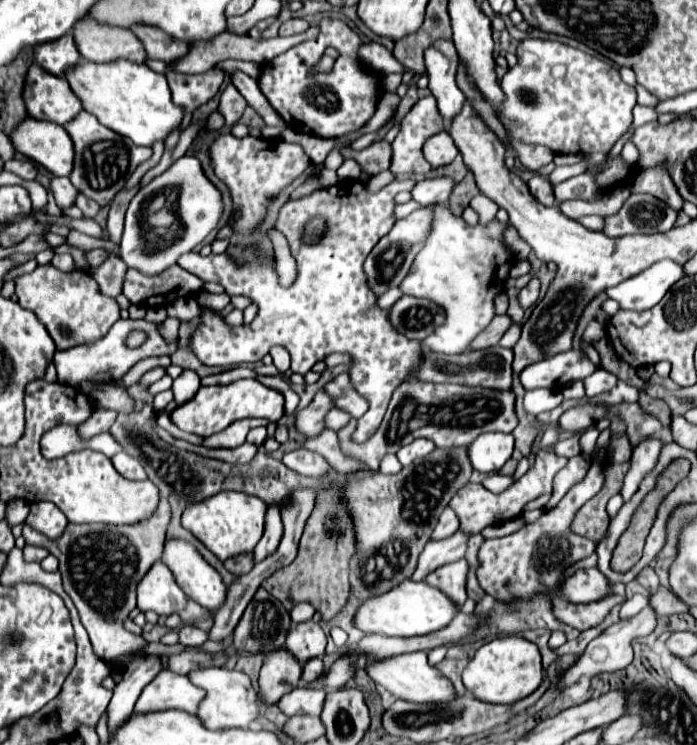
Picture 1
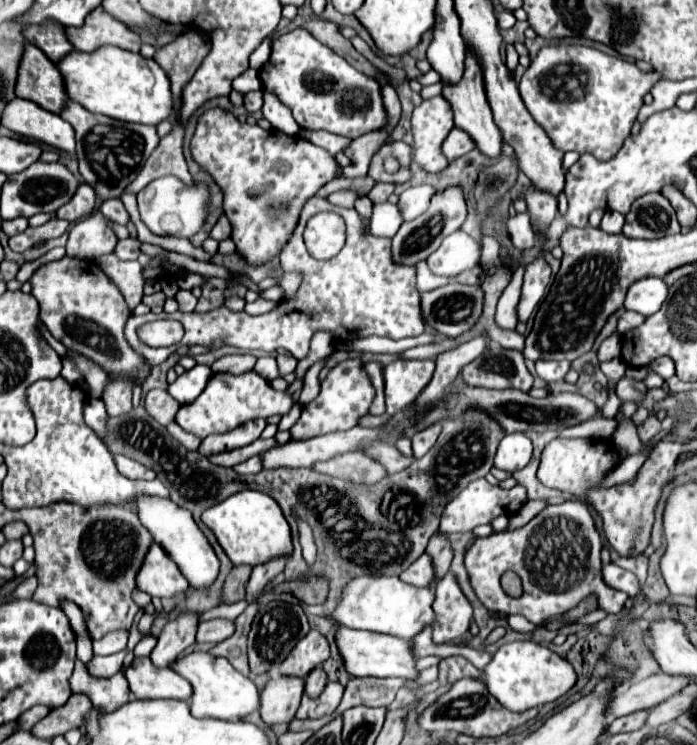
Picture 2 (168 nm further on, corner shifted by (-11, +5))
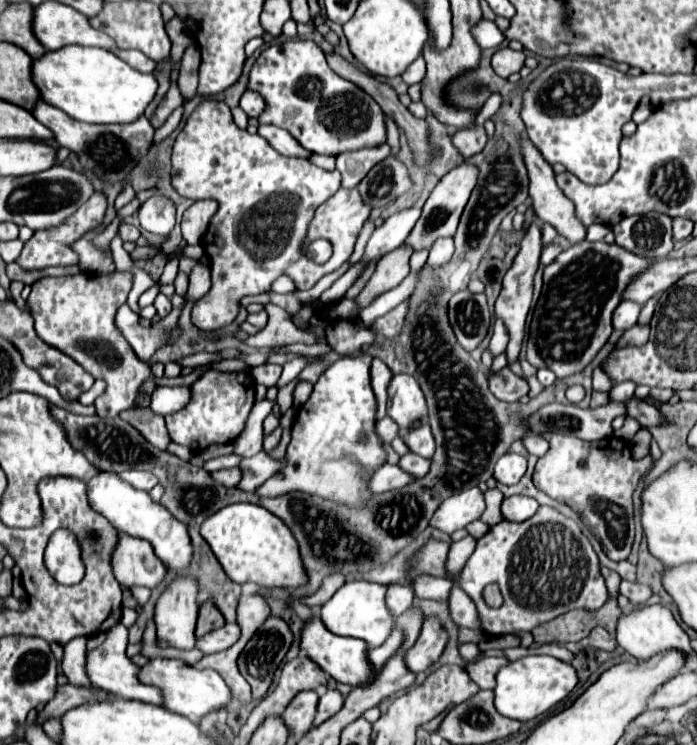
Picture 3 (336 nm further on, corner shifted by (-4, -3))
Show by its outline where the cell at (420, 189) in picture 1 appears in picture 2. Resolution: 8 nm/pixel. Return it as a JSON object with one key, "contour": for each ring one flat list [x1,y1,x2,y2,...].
{"contour":[[421,184,421,186,411,186,399,196,399,210,403,214,403,220,413,220,419,214,423,214,429,206,431,196,437,192,435,186,431,184]]}

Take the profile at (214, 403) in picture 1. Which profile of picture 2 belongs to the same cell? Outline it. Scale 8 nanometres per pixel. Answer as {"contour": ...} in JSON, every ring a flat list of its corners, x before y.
{"contour":[[247,372,247,374,239,374,239,376,213,374,211,380,207,382,207,388,199,394,199,398,189,404,183,404,179,408,175,422,187,432,191,432,199,438,207,438,211,434,229,432,253,418,269,418,273,414,285,416,293,408,293,404,295,404,295,400,289,392,275,390,257,372]]}

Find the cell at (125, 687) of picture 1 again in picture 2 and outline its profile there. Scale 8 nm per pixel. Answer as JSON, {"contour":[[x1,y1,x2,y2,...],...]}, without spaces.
{"contour":[[183,614,175,622,167,622,157,640,157,646,149,656,157,668,171,666,177,660,177,656,195,642,197,618,197,614]]}

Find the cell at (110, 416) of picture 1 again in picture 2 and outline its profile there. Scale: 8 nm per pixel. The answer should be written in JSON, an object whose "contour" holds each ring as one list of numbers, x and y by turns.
{"contour":[[69,256,37,268,29,278,29,284,31,294,41,306,41,322,47,326,53,338,65,344,69,350,83,354,85,358,103,362,103,370,111,374,111,386,107,386,103,394,107,414,111,418,127,414,133,408,131,382,141,384,145,374,139,374,139,378,119,378,119,374,115,374,115,370,139,368,139,358,135,358,135,352,123,336,123,328,127,318,131,316,131,310,127,308,117,286,103,274,103,270,99,270,97,262]]}

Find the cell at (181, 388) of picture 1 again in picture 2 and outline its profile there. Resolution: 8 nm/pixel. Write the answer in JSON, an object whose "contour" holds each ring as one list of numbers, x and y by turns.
{"contour":[[197,364,195,368,191,368,185,374,181,374,173,384,169,384,167,392,179,404,189,404,189,402,193,402,203,392,203,388,207,386,211,376,213,376,213,372,211,372,209,366]]}

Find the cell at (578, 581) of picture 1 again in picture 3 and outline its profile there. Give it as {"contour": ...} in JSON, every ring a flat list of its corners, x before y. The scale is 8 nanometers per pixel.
{"contour":[[622,582,620,584,620,594,624,594,628,600,630,600,630,604,642,604,642,602,646,602,650,596,652,596,652,588,650,586,646,586,646,584,638,584,638,582]]}

